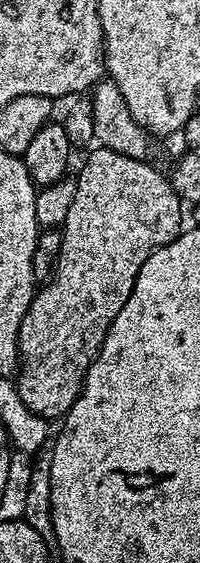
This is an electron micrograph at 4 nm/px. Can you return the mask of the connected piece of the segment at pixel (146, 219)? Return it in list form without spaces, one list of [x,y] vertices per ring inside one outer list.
[[[101,147],[95,150],[83,163],[82,170],[76,173],[76,199],[72,199],[68,219],[60,227],[62,246],[58,264],[49,281],[35,292],[18,332],[20,364],[16,384],[20,399],[24,399],[30,411],[47,419],[65,418],[72,403],[76,403],[91,361],[104,343],[116,315],[120,315],[120,307],[128,303],[128,295],[136,283],[140,267],[144,267],[148,255],[172,243],[184,229],[184,202],[165,172],[162,174],[153,169],[149,160],[140,157],[120,155]]]

